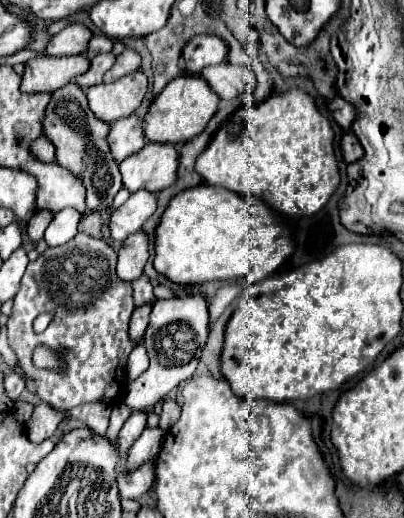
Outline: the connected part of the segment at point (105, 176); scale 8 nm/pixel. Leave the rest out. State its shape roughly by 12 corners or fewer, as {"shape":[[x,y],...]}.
{"shape":[[75,83],[51,93],[43,135],[83,179],[87,207],[123,187],[109,125]]}

